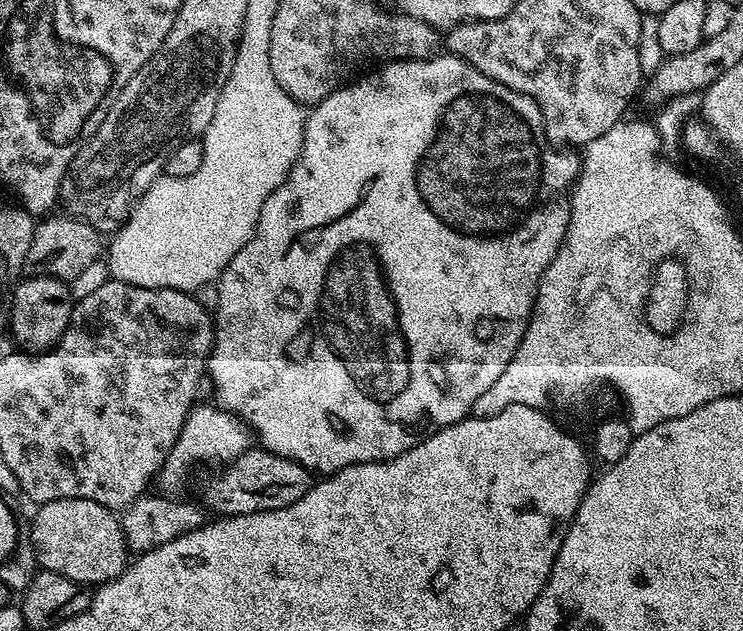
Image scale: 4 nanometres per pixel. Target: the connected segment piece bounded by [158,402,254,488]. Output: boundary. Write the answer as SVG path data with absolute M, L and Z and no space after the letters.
M197 403L189 412L186 422L182 426L180 436L176 440L172 453L160 469L159 483L164 483L168 488L176 488L188 476L188 467L191 464L200 464L203 460L217 460L220 466L229 462L248 451L253 443L254 436L247 424L239 416L233 416L231 412L225 412L215 403Z

